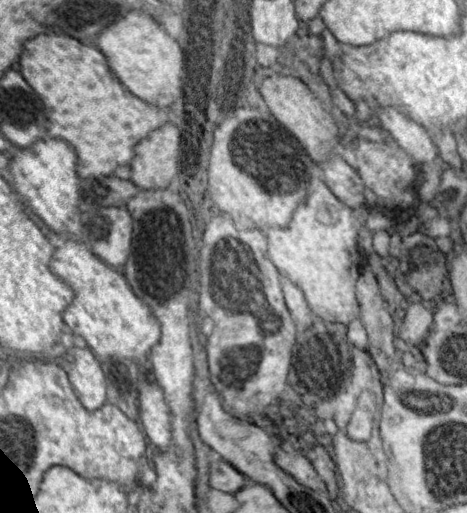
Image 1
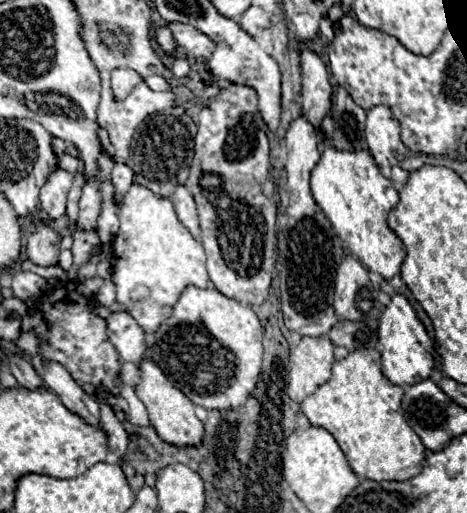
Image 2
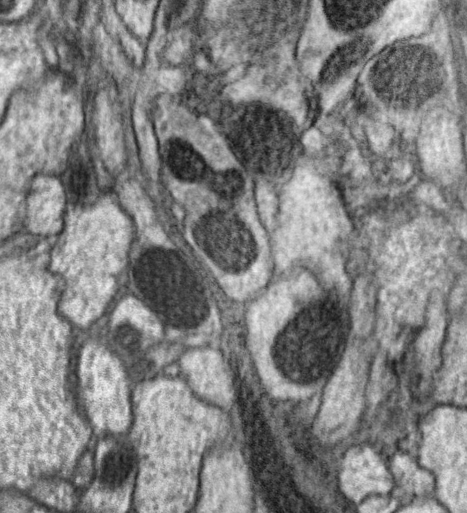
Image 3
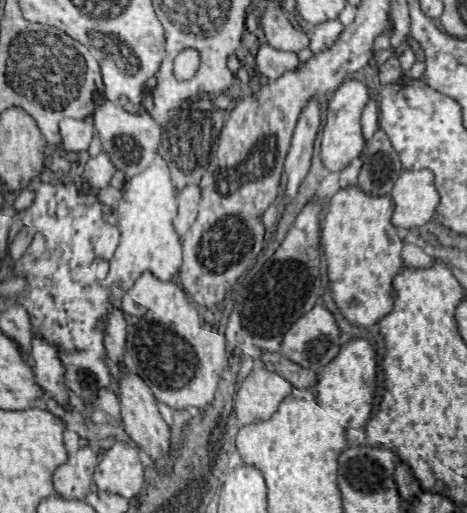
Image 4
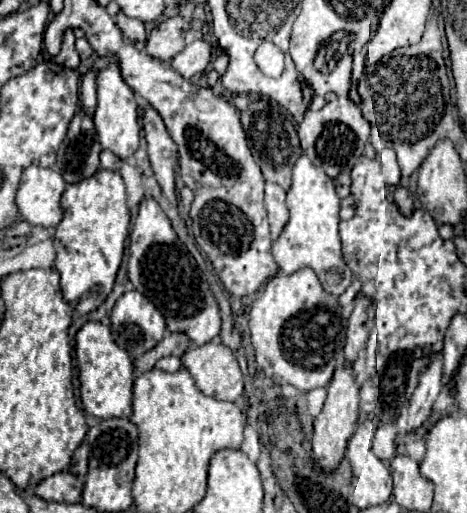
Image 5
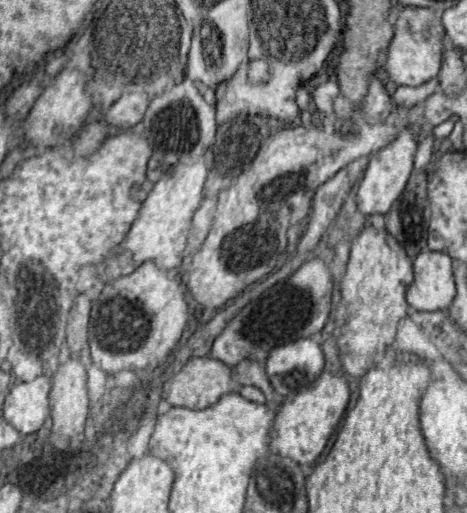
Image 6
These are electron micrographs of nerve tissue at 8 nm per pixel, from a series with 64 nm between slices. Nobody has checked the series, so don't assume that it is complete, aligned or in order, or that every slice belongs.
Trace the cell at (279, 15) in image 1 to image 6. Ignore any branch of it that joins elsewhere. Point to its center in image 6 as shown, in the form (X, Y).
(26, 409)

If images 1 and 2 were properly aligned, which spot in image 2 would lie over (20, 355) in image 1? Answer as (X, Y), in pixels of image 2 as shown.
(444, 159)

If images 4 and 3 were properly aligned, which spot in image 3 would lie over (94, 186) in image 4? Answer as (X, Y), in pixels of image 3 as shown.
(369, 191)

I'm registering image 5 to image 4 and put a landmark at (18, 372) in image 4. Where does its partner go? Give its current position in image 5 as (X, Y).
(459, 372)

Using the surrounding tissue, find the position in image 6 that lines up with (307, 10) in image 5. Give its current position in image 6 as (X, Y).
(242, 11)

